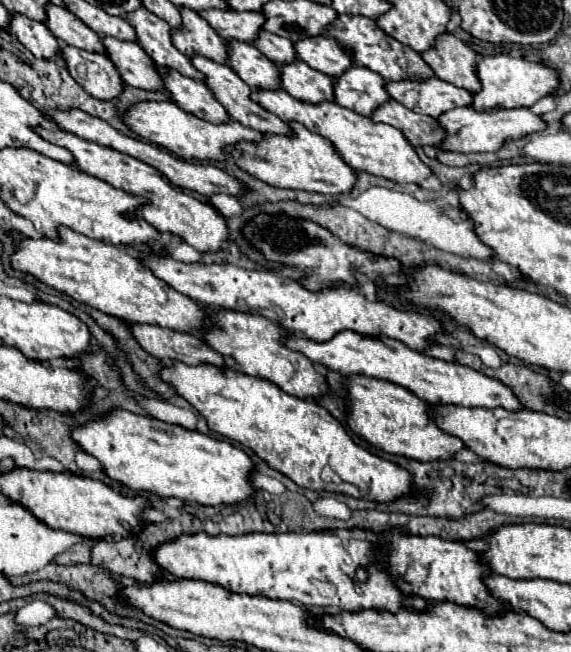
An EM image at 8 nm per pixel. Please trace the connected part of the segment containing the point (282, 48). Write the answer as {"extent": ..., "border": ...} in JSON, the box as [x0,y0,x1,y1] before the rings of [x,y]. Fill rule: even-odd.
{"extent":[254,30,298,66],"border":[[[260,30],[260,36],[254,42],[254,46],[264,56],[268,56],[272,62],[276,62],[278,66],[284,66],[284,62],[296,62],[298,60],[292,40],[280,38],[280,36],[276,36],[272,32],[266,32],[266,30]]]}

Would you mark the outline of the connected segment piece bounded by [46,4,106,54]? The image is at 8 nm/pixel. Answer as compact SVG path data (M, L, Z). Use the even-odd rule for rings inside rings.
M48 4L46 6L46 14L48 14L48 28L50 32L66 42L68 46L76 46L88 52L98 52L98 54L106 54L106 48L102 44L100 34L96 34L94 30L90 30L82 20L78 20L70 10L64 10L60 6Z

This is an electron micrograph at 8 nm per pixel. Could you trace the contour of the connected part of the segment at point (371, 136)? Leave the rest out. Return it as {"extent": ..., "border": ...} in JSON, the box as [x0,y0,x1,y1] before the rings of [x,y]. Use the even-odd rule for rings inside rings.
{"extent":[252,90,432,186],"border":[[[256,90],[252,94],[252,100],[256,100],[260,106],[264,106],[268,112],[276,114],[284,122],[288,120],[300,122],[310,132],[328,138],[336,146],[340,156],[358,172],[368,172],[368,174],[374,174],[374,176],[380,176],[380,178],[386,178],[386,180],[392,180],[404,186],[406,184],[420,186],[428,176],[432,176],[432,170],[418,158],[416,150],[406,140],[406,136],[390,124],[376,124],[368,116],[356,114],[354,110],[348,110],[334,102],[306,104],[306,102],[292,98],[284,90],[276,90],[276,92]]]}

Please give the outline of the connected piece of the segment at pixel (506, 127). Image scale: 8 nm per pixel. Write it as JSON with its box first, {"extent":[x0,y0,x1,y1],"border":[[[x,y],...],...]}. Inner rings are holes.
{"extent":[438,108,546,152],"border":[[[454,108],[438,118],[438,122],[448,132],[446,140],[440,144],[442,150],[454,152],[496,152],[508,140],[518,140],[534,132],[546,130],[542,116],[534,114],[530,108],[500,108],[494,112],[478,112],[472,108]]]}

